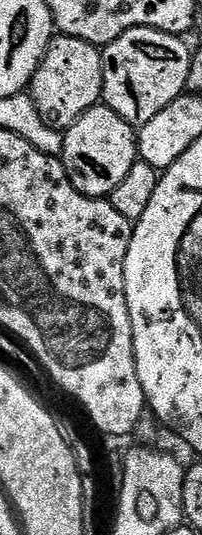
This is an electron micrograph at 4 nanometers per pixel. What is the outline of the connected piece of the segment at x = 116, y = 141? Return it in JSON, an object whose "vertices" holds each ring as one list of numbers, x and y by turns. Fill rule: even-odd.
{"vertices":[[99,104,90,110,84,111,64,131,63,150,60,157,64,168,68,172,68,180,72,180,72,184,78,191,86,194,89,198,106,198,114,191,116,184,120,184,120,180,124,180,124,176,128,176,128,171,132,169,132,164,139,161,138,135,135,127,125,122,116,112,112,112,112,108,108,108,105,104]]}

